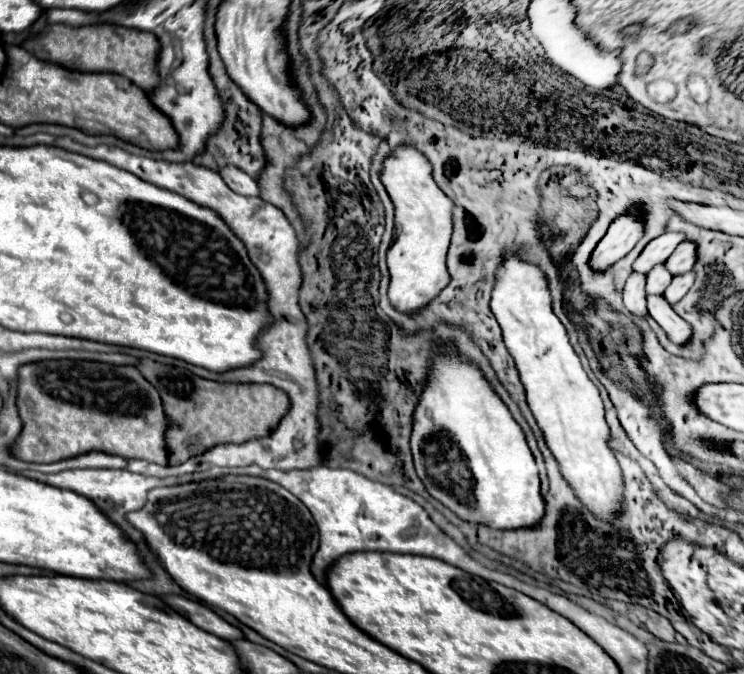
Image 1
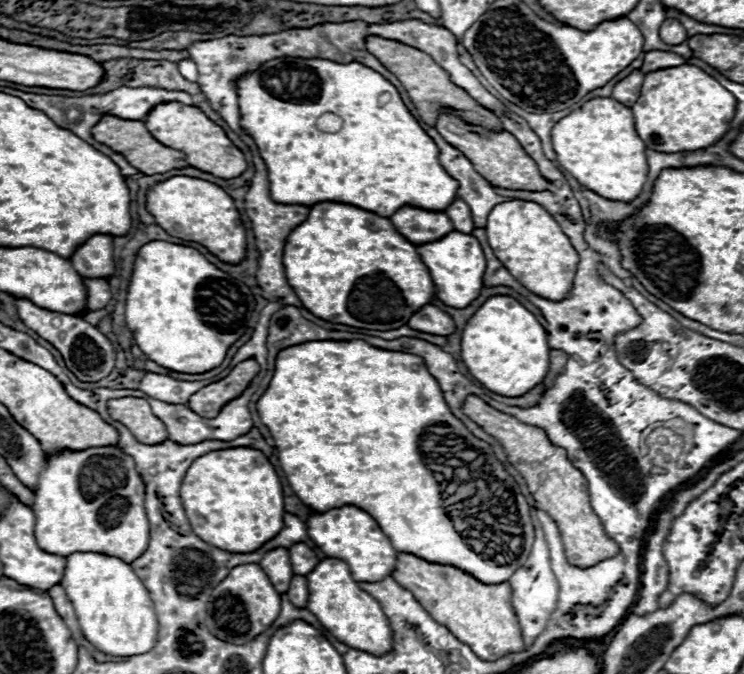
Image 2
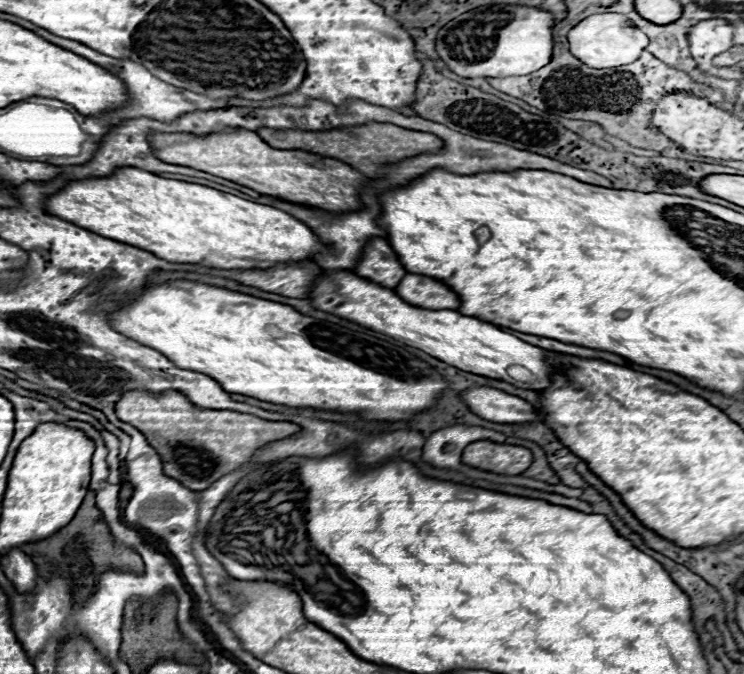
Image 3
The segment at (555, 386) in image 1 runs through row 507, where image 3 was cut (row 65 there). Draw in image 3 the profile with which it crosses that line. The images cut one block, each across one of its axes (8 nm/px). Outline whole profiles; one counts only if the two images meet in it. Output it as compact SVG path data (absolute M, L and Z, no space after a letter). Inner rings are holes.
M594 14L582 22L578 22L570 32L568 32L568 42L570 42L570 52L574 54L574 58L578 58L580 62L584 62L590 68L616 68L622 64L630 64L634 60L638 60L640 52L648 46L646 36L642 36L644 40L640 42L636 38L636 26L626 20L622 14Z

